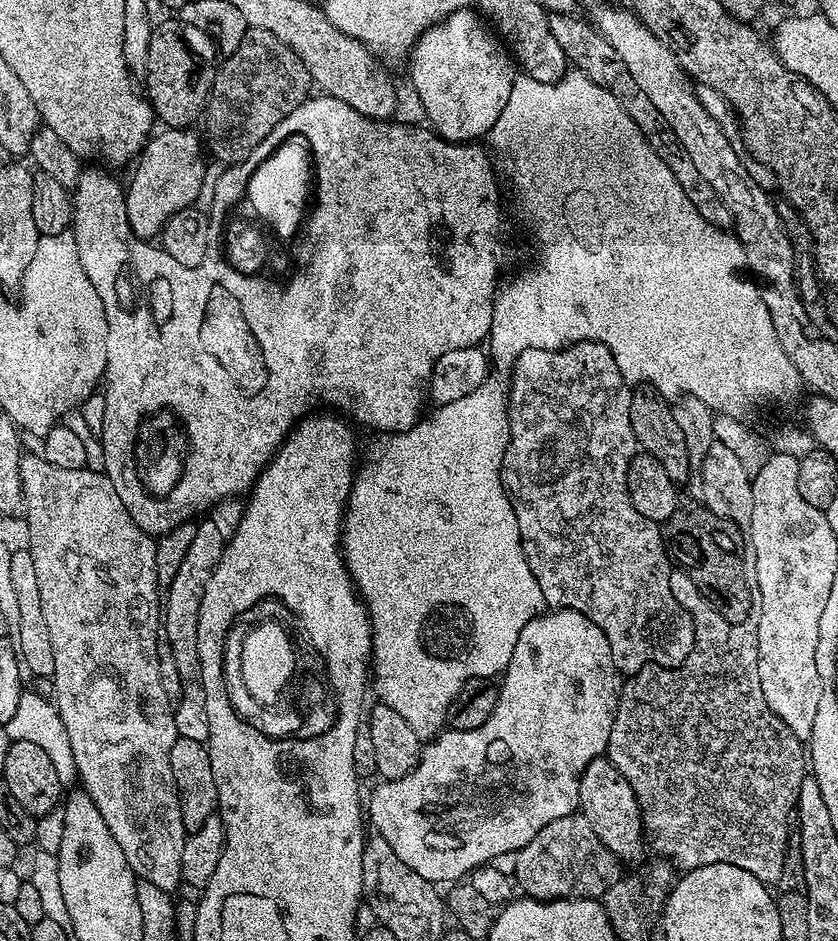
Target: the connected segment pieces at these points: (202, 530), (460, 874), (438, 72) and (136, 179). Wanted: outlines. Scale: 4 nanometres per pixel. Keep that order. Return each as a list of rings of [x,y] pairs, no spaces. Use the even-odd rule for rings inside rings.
[[[211,518],[196,524],[194,538],[186,549],[186,558],[174,574],[174,582],[166,590],[162,600],[162,636],[166,646],[174,650],[174,666],[178,666],[180,700],[174,705],[172,717],[177,736],[191,738],[193,742],[205,742],[210,734],[210,722],[206,718],[206,690],[202,686],[202,662],[198,662],[198,610],[202,610],[202,594],[206,594],[206,582],[218,566],[224,553],[226,538],[214,526]]]
[[[557,608],[541,612],[539,616],[526,622],[526,626],[522,626],[522,634],[518,634],[518,646],[514,646],[514,654],[502,673],[498,687],[500,693],[494,706],[494,714],[490,714],[490,718],[486,718],[482,726],[465,732],[441,731],[439,736],[423,745],[420,760],[413,772],[407,772],[397,780],[381,779],[380,785],[373,790],[372,797],[369,800],[367,797],[366,800],[366,816],[371,827],[372,824],[376,827],[373,828],[375,835],[386,838],[386,842],[390,842],[394,849],[394,854],[398,854],[398,858],[402,858],[402,862],[406,862],[406,866],[410,866],[414,874],[422,874],[422,878],[437,886],[463,881],[475,868],[489,863],[492,858],[507,852],[519,852],[522,846],[526,846],[526,842],[530,842],[530,838],[534,838],[534,834],[538,834],[538,830],[542,830],[542,826],[550,826],[554,818],[566,818],[579,809],[580,776],[590,761],[608,751],[610,730],[614,726],[620,701],[622,674],[614,666],[614,654],[610,654],[610,642],[606,642],[606,634],[602,634],[602,630],[578,610]]]
[[[471,7],[458,10],[433,28],[427,28],[411,48],[411,60],[412,88],[428,115],[427,123],[437,133],[447,134],[456,142],[476,142],[481,139],[479,136],[487,137],[491,133],[506,102],[510,102],[510,90],[514,90],[518,68],[500,37]]]
[[[165,127],[160,131],[157,131],[149,139],[148,143],[144,145],[143,152],[140,153],[134,167],[131,169],[131,171],[133,170],[132,181],[126,184],[126,195],[124,197],[126,214],[128,215],[130,226],[134,230],[134,234],[141,238],[159,237],[160,229],[163,228],[165,222],[170,217],[178,214],[178,210],[195,205],[206,167],[206,156],[202,151],[202,140],[199,135],[196,137],[192,133],[192,130],[188,128]]]

